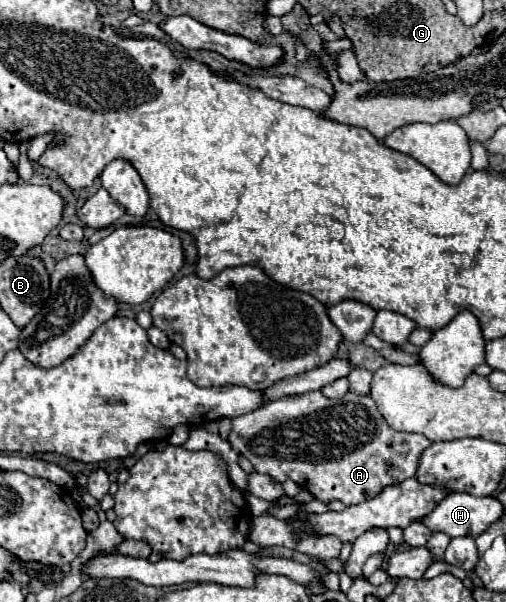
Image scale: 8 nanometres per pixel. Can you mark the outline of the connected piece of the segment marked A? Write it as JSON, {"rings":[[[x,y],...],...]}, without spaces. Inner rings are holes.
{"rings":[[[319,390],[293,398],[277,398],[265,402],[253,412],[233,418],[231,424],[233,428],[227,442],[237,454],[245,456],[259,474],[269,474],[277,482],[293,480],[323,504],[341,500],[347,506],[355,506],[357,502],[375,498],[385,486],[395,486],[405,478],[413,478],[421,452],[431,444],[421,434],[393,430],[379,414],[371,396],[359,396],[353,392],[347,392],[339,400],[325,398]]]}

